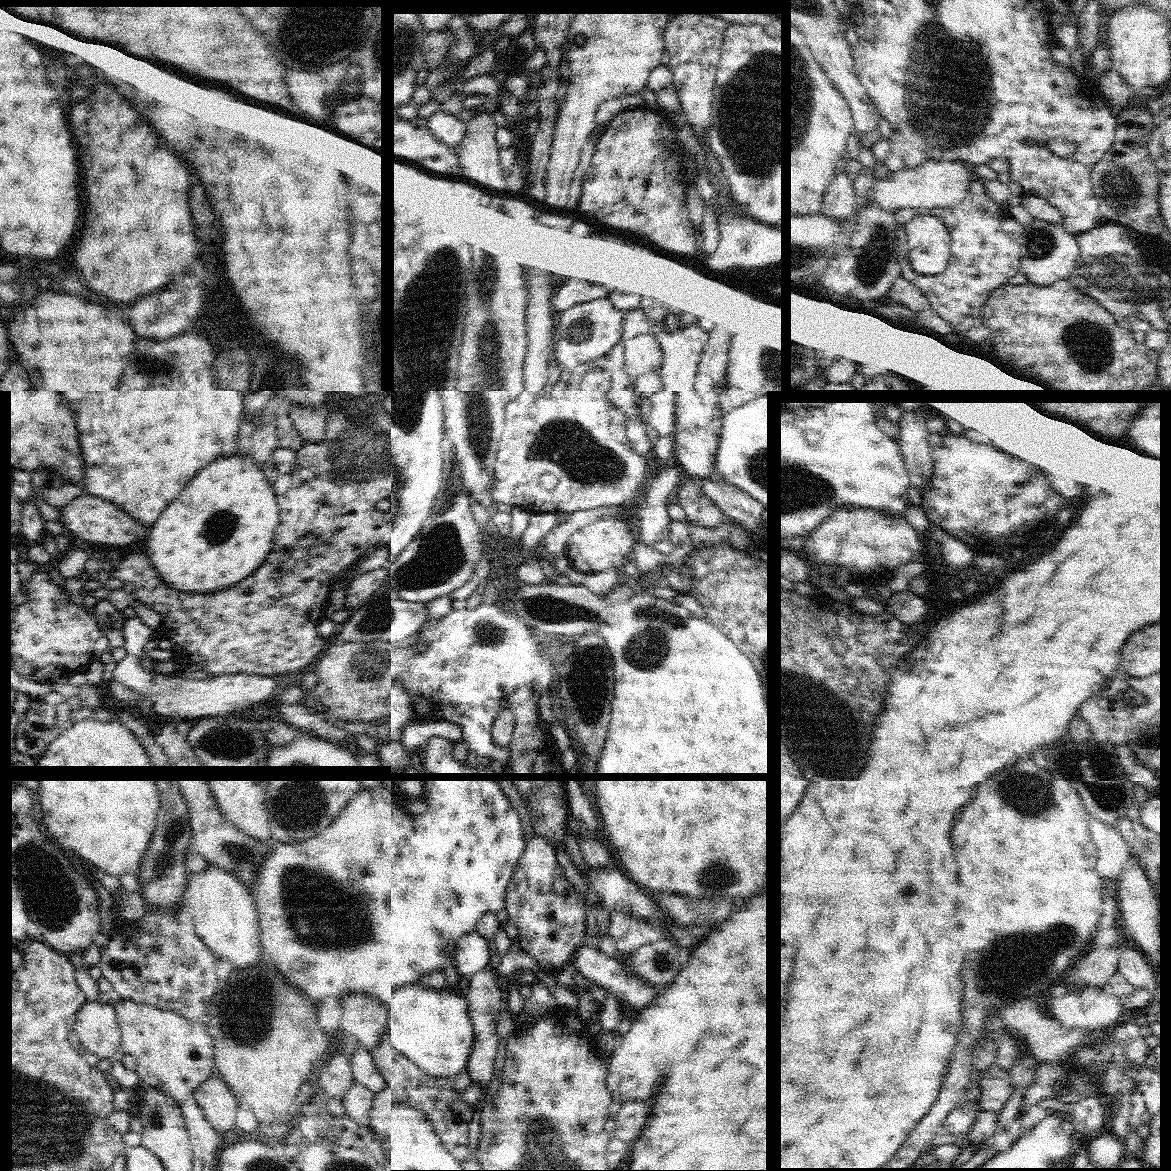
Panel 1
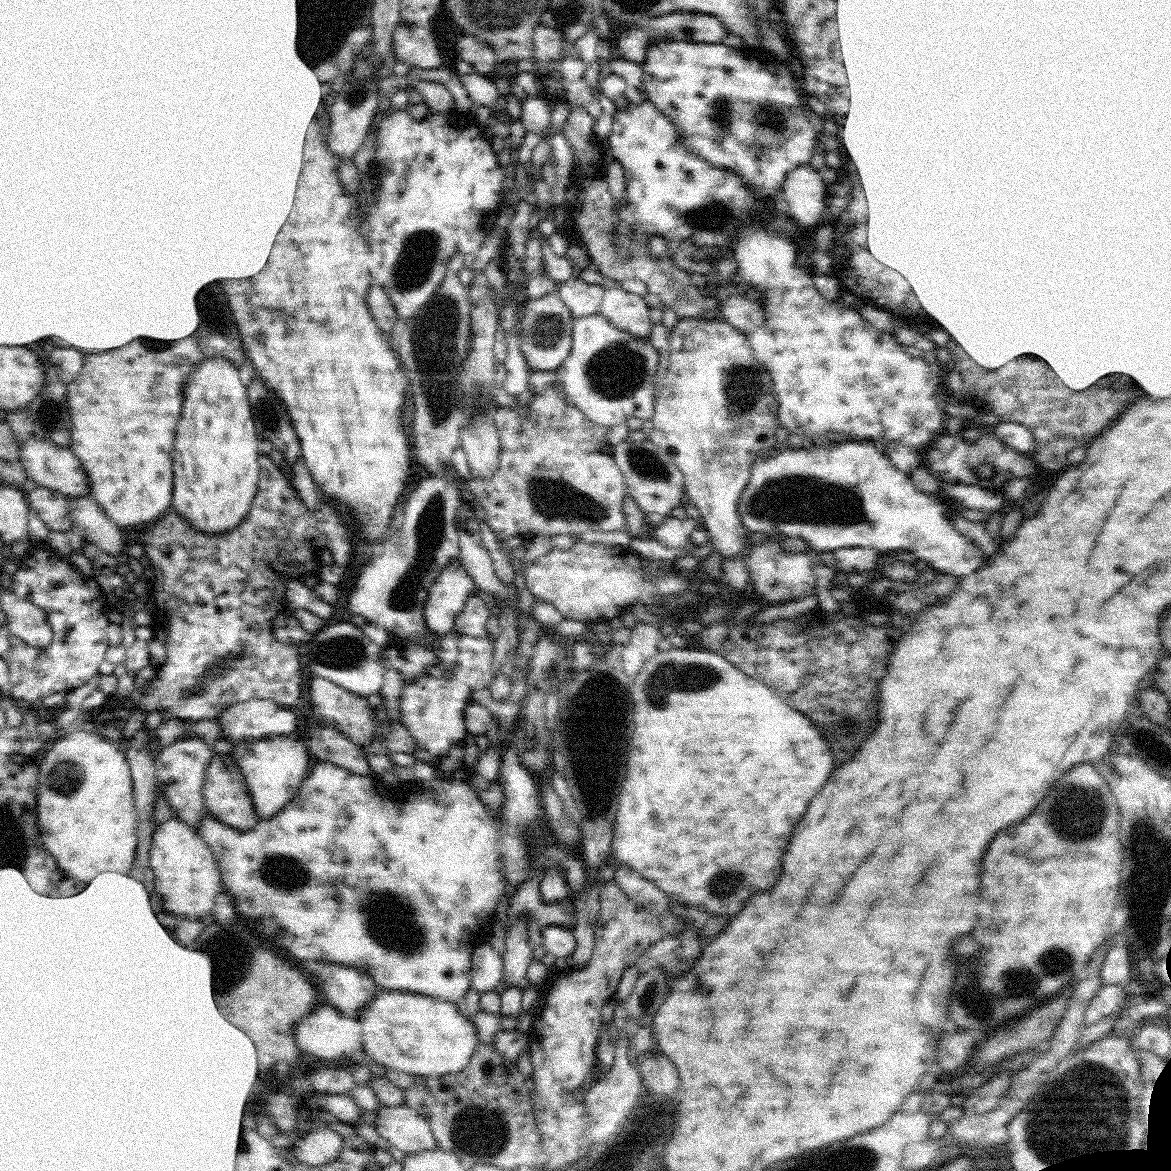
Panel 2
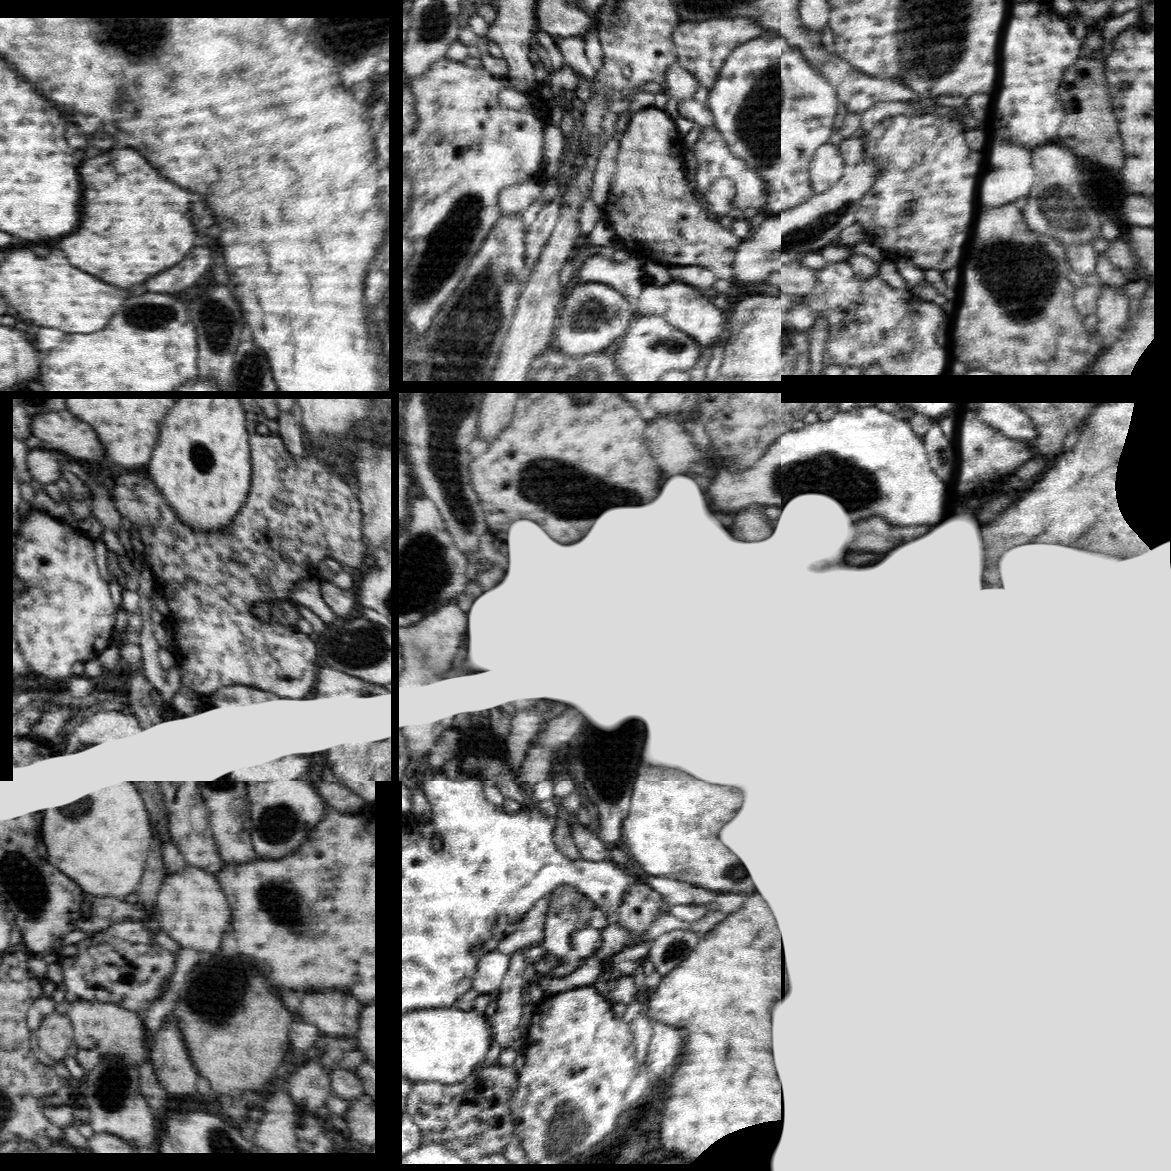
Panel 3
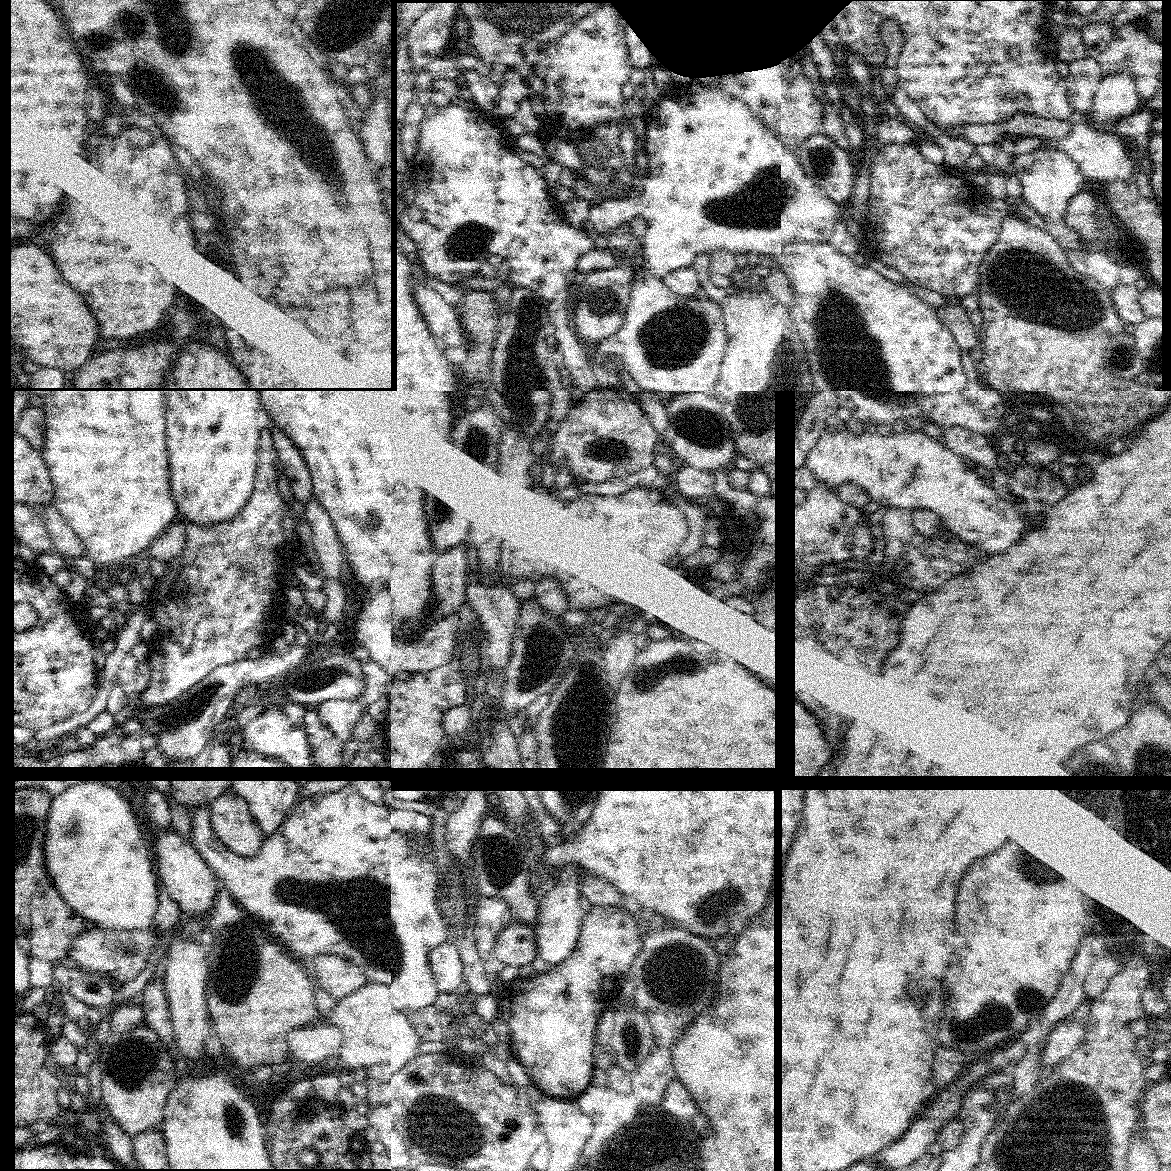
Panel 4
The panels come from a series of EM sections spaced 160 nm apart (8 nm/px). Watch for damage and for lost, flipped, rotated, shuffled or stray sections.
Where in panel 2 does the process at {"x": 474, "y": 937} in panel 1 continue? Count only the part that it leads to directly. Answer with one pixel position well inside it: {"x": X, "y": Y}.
{"x": 487, "y": 965}

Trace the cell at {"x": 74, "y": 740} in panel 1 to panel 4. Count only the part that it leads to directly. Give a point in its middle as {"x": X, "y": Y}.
{"x": 103, "y": 870}

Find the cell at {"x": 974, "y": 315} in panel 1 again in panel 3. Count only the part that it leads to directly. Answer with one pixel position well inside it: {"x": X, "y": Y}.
{"x": 928, "y": 200}

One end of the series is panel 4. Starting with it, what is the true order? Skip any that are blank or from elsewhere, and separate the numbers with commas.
4, 2, 3, 1

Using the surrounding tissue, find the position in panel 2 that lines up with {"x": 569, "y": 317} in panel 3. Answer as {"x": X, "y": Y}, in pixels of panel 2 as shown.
{"x": 528, "y": 333}

